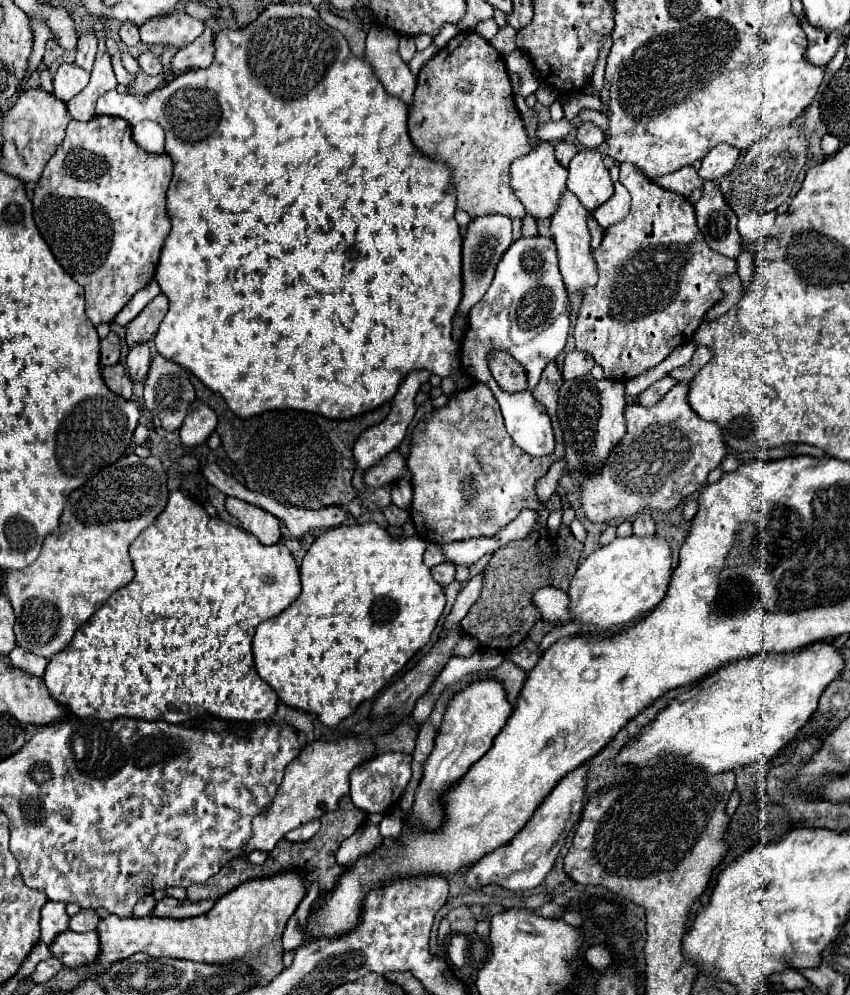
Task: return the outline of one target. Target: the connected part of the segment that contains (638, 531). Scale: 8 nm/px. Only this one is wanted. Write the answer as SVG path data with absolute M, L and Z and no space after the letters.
M645 513L637 515L637 519L633 521L633 535L655 535L655 521Z

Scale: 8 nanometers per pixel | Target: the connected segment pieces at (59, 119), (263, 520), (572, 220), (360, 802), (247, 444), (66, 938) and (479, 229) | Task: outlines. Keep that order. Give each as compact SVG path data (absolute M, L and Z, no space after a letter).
M27 89L19 95L19 99L13 103L13 107L9 111L5 111L3 115L3 145L1 145L1 153L3 153L3 159L1 159L1 169L7 173L7 175L13 175L21 181L39 181L47 161L55 155L57 151L57 145L63 141L65 137L65 129L71 121L71 115L67 111L67 105L65 101L59 101L53 93L45 93L43 89Z
M235 497L225 499L225 509L239 519L241 527L255 535L263 545L275 545L281 539L279 531L279 519L257 505L251 505L247 501L239 501Z
M565 191L559 201L559 209L551 217L551 233L553 233L553 241L557 245L557 253L559 253L559 269L561 269L569 295L571 293L581 295L583 287L597 283L597 269L595 269L595 261L591 257L591 247L589 247L587 215L589 215L589 211L579 203L579 199L571 191Z
M393 751L375 755L351 771L351 777L349 777L351 801L355 803L355 807L367 813L385 813L385 809L393 807L399 801L409 779L411 779L411 757L409 755L393 753Z
M195 375L191 377L191 383L195 385L197 399L215 409L219 417L217 435L221 437L221 445L245 477L245 485L249 489L263 491L279 499L283 505L287 503L303 509L321 509L329 505L345 507L353 497L357 497L357 491L351 485L353 443L363 429L385 419L389 403L349 421L331 421L321 415L301 411L267 411L259 417L239 419L231 413L223 397L207 389Z
M63 931L51 941L49 951L53 957L63 961L63 965L81 967L95 961L99 953L99 939L95 931L93 933Z
M483 215L483 217L473 217L471 223L467 225L467 233L463 239L463 297L459 303L459 313L469 313L475 303L481 301L485 291L489 289L497 263L501 261L503 253L509 249L513 243L513 233L511 233L511 219L503 215Z

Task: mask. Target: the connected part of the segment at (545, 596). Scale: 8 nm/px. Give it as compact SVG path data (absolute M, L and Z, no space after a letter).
M545 587L539 593L535 593L535 605L541 609L543 619L549 619L551 623L569 623L571 615L567 611L569 597L565 591L555 587Z

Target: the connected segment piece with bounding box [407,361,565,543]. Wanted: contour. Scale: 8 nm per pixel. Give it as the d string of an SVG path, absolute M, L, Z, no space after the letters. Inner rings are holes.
M551 361L543 369L541 381L533 391L547 407L555 427L557 447L545 457L531 457L511 441L499 403L483 383L451 393L445 407L427 413L417 423L407 457L413 483L409 513L417 535L423 541L451 543L473 537L493 537L507 527L521 509L541 511L545 507L535 493L535 483L563 457L563 433L557 423L557 393L561 385L561 371L557 363ZM483 513L491 513L491 519L485 521Z

